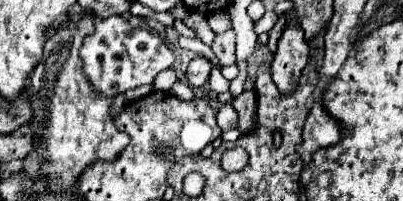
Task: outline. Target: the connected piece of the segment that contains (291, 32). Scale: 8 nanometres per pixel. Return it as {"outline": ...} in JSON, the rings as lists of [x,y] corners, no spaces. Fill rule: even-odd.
{"outline":[[[290,20],[278,40],[278,50],[272,62],[272,78],[282,94],[296,88],[302,68],[308,64],[310,46],[304,38],[304,30],[296,20]]]}

